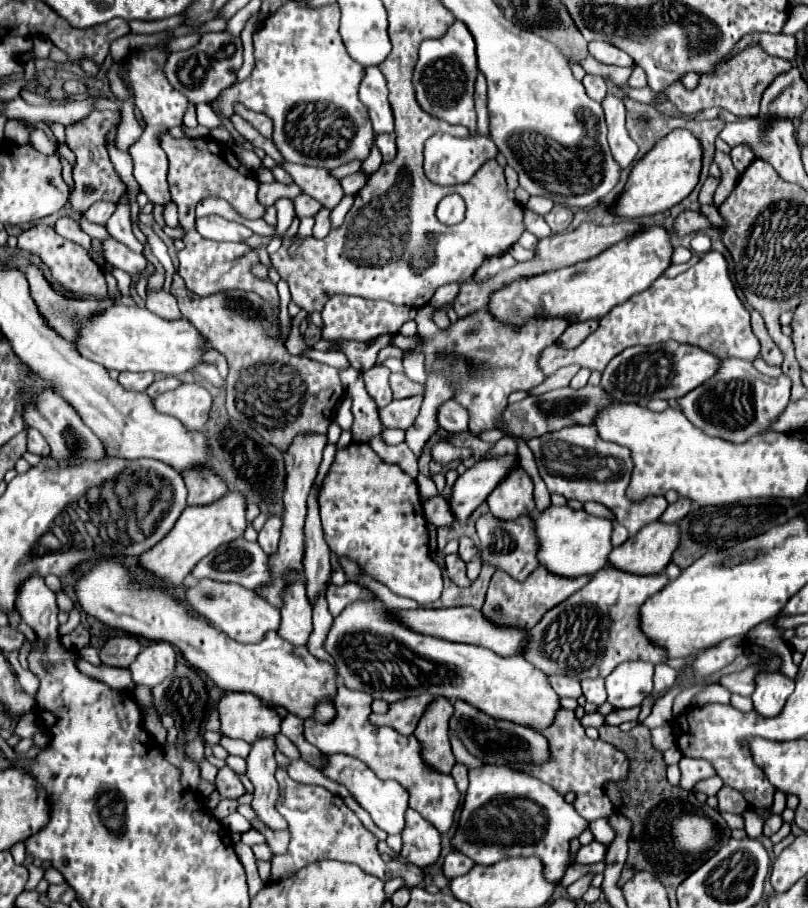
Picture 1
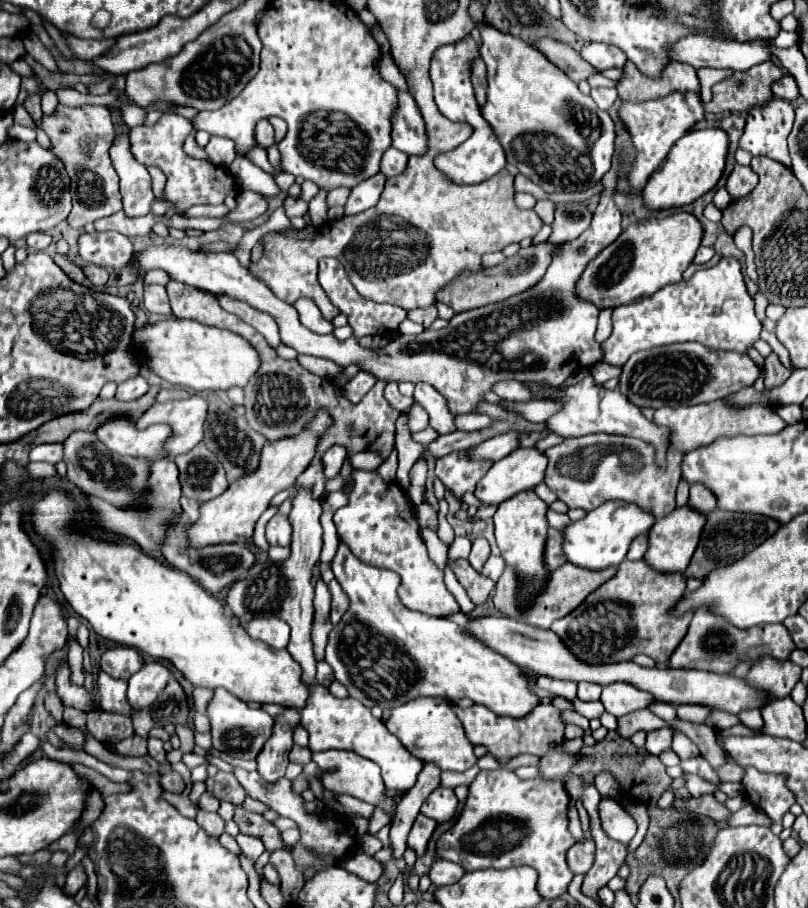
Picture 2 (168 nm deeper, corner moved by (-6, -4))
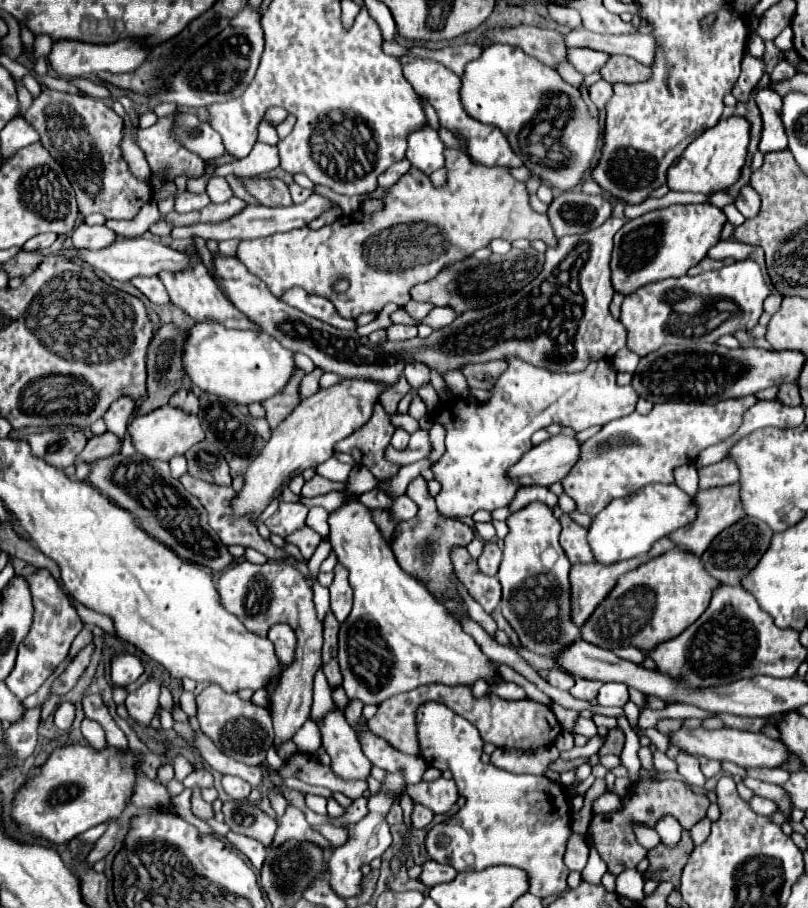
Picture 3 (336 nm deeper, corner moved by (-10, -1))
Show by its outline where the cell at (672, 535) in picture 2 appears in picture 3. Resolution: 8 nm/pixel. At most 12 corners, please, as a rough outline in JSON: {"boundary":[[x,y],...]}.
{"boundary":[[741,485],[701,489],[699,517],[671,533],[681,549],[703,555],[745,517]]}

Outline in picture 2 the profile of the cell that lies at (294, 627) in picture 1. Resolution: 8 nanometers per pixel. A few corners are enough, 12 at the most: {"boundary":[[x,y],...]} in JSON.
{"boundary":[[317,662],[317,682],[329,686],[333,680],[331,666]]}

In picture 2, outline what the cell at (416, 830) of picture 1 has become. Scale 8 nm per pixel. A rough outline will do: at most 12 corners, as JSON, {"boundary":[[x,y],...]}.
{"boundary":[[419,814],[407,848],[423,856],[437,822]]}

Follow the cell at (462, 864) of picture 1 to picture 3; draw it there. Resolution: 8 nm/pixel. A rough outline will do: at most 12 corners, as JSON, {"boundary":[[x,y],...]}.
{"boundary":[[437,861],[423,863],[419,881],[427,887],[453,881],[457,871]]}

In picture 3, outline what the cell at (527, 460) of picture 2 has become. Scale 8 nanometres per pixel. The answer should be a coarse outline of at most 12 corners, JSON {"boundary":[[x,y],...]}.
{"boundary":[[555,435],[509,469],[521,485],[553,485],[579,461],[581,443]]}

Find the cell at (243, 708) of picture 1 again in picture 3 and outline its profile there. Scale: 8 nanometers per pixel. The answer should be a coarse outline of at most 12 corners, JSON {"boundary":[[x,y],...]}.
{"boundary":[[209,685],[197,721],[223,753],[247,765],[273,747],[271,715]]}

